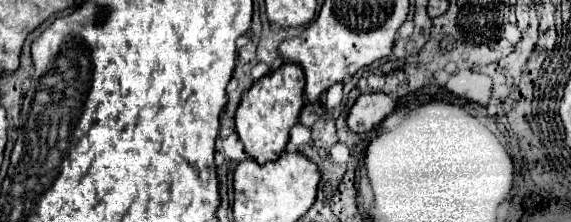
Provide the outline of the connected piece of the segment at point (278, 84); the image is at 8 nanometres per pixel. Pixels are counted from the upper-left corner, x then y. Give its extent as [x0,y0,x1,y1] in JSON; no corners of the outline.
[234,64,304,164]

